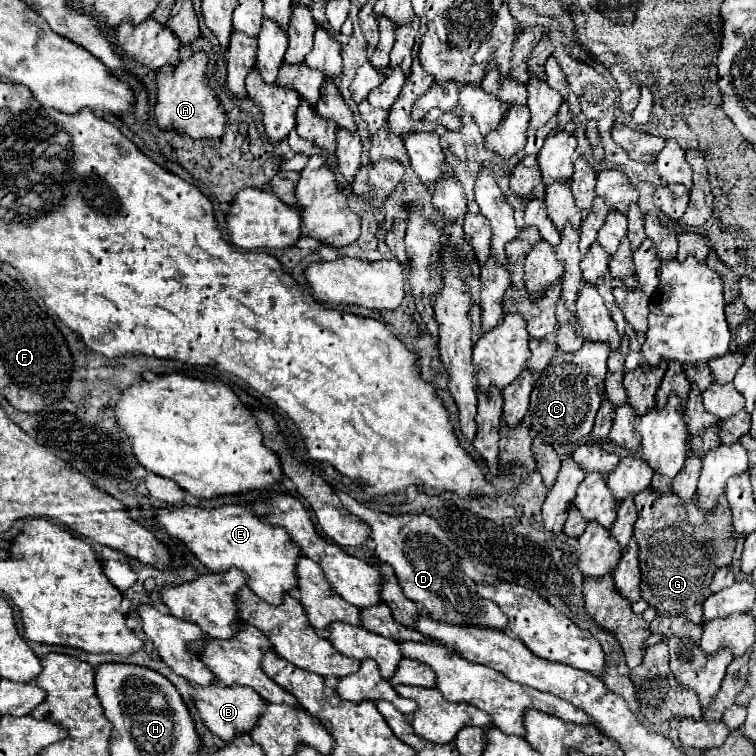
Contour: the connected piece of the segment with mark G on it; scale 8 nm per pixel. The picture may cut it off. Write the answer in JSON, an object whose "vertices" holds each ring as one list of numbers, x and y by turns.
{"vertices":[[652,489,642,491,634,497,638,519,634,523,634,539,640,549,640,571,642,571,642,599,656,609,656,615,684,615,686,619,692,619,692,623,702,623,702,603,710,595,710,581,714,573,722,565,730,565,736,539,732,535,732,521,730,521,730,509,726,503,726,497,720,497,718,507,704,515,694,499,688,503,682,503,676,495,660,495,654,497]]}

